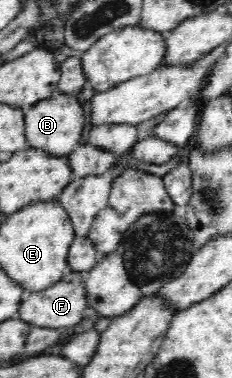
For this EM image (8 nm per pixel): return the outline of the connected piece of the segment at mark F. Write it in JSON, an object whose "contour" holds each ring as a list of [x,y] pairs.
{"contour":[[[68,267],[63,279],[59,283],[53,284],[49,289],[45,288],[43,291],[26,290],[19,306],[21,319],[35,325],[35,327],[49,327],[49,329],[77,325],[83,319],[83,311],[89,307],[87,295],[85,295],[84,277],[85,275],[75,273]]]}

